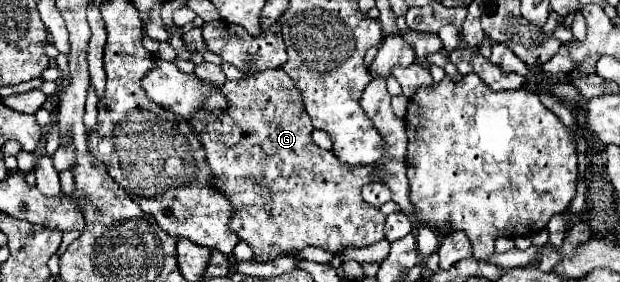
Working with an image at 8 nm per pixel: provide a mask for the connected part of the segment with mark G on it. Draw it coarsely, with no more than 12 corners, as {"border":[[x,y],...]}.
{"border":[[288,74],[190,124],[230,228],[268,262],[384,238],[378,166],[310,138]]}

